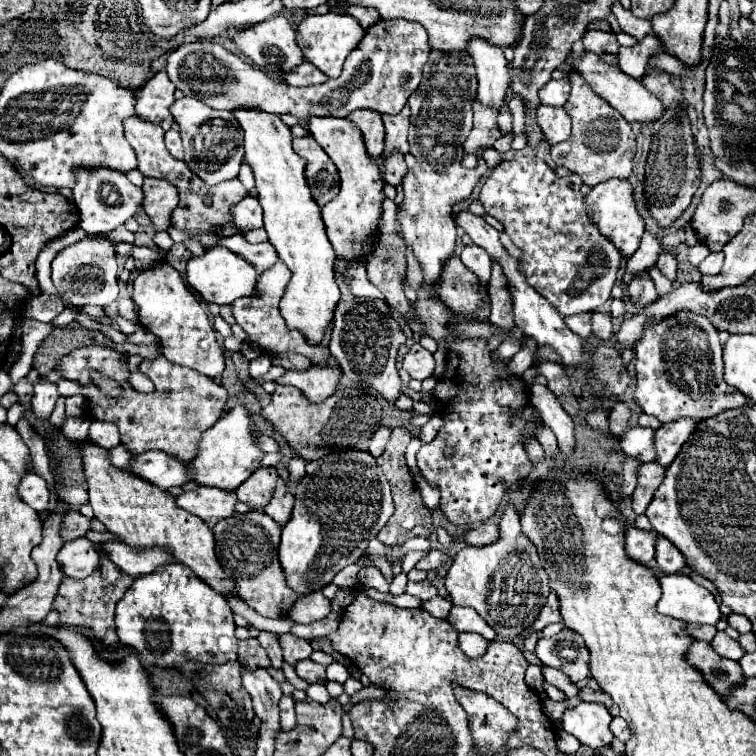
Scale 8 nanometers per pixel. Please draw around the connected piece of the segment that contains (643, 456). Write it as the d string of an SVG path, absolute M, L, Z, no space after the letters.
M630 428L620 436L620 452L626 458L634 458L638 462L654 462L656 452L652 446L654 430L652 428Z

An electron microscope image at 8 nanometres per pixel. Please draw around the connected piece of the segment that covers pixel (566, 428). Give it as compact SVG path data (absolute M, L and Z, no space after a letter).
M540 384L530 386L530 400L534 408L538 408L544 424L556 434L558 438L558 448L562 454L572 454L576 448L576 438L574 438L574 422L572 418L564 412L556 396Z

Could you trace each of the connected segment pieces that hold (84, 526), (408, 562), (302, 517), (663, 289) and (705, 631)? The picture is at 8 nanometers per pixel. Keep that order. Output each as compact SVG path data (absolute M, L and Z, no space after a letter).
M66 508L60 522L60 536L64 538L64 542L84 536L88 530L90 530L90 520L84 518L76 508Z
M410 551L408 552L405 557L403 558L402 570L405 573L408 573L412 570L417 562L426 556L429 551Z
M346 450L346 452L332 452L316 462L306 464L306 476L294 488L294 512L288 524L282 526L280 546L278 546L278 560L282 572L286 576L288 588L292 588L298 596L312 594L322 590L332 582L332 578L348 564L354 564L368 548L368 542L376 538L380 528L388 522L394 510L390 484L384 478L380 466L376 464L374 456L360 450Z
M653 266L649 270L649 274L654 281L658 296L663 296L670 292L672 282L670 282L670 280L668 280L668 278L666 278L666 276L664 276L656 266Z
M688 626L686 632L694 640L706 640L706 642L710 642L714 638L714 634L716 634L716 628L714 626Z

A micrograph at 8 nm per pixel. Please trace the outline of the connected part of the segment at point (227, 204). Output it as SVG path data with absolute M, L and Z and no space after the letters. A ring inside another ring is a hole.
M130 116L124 122L124 136L130 142L130 146L136 152L138 158L138 170L148 176L148 178L164 178L170 184L174 184L178 188L180 194L180 202L178 208L172 214L172 226L184 232L200 232L200 234L218 234L218 236L232 236L236 234L236 230L222 230L226 224L232 224L232 206L238 204L242 198L248 196L248 190L240 184L238 178L234 180L226 180L222 184L216 186L208 186L206 182L202 182L196 174L192 174L186 166L186 162L176 160L168 154L166 146L164 146L164 130L160 130L160 126L144 122L142 118ZM204 196L212 198L212 204L206 206L204 204Z

